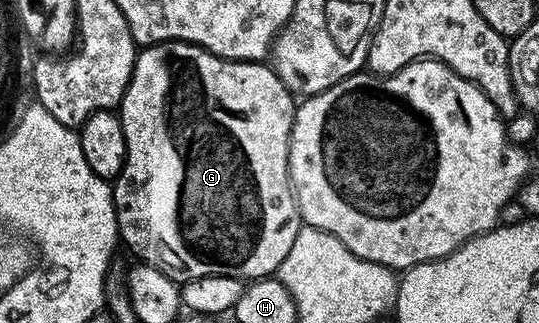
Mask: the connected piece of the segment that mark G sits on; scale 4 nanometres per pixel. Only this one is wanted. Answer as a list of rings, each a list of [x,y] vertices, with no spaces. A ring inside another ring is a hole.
[[[173,41],[145,46],[136,56],[129,87],[118,106],[128,154],[122,169],[124,191],[136,199],[136,207],[128,207],[128,211],[136,211],[136,215],[132,215],[132,223],[128,223],[128,236],[123,242],[132,246],[134,254],[140,255],[136,257],[177,281],[211,275],[225,275],[245,281],[269,278],[279,269],[282,261],[286,261],[286,253],[290,253],[290,245],[294,245],[294,237],[298,237],[302,226],[300,210],[296,208],[296,196],[292,193],[292,181],[288,177],[288,146],[297,106],[292,92],[267,62],[223,59],[193,43]]]

